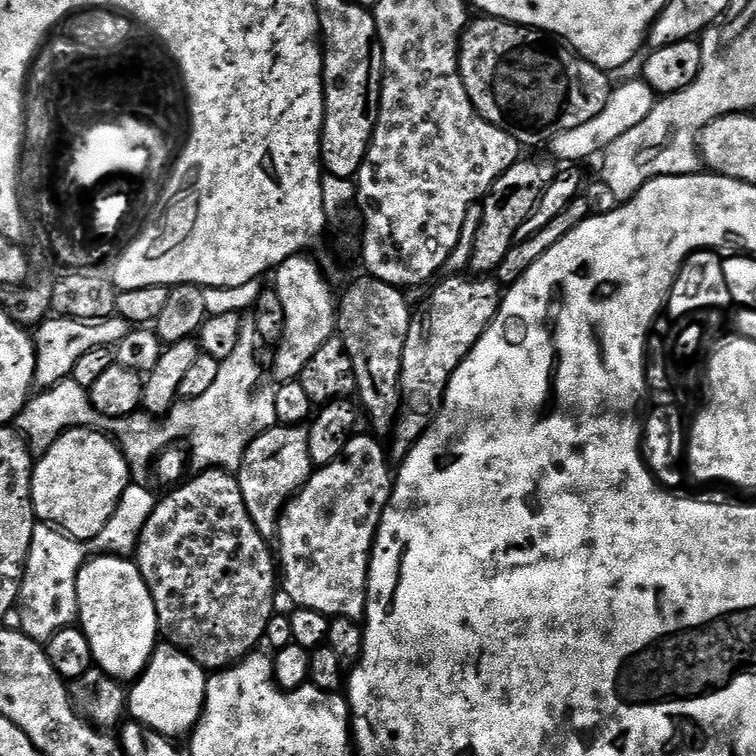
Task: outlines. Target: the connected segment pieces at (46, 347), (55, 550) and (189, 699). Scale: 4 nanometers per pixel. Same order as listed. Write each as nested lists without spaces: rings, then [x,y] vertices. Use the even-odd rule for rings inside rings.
[[[53,315],[43,320],[35,329],[36,381],[35,387],[43,390],[53,388],[58,382],[69,379],[78,360],[95,348],[112,348],[130,331],[129,324],[121,316],[111,316],[101,320],[75,320]]]
[[[43,522],[37,523],[34,538],[30,542],[30,554],[24,567],[24,581],[20,584],[18,607],[22,614],[20,631],[30,638],[47,642],[58,630],[71,628],[77,623],[78,574],[90,559],[81,541],[75,540],[67,532]]]
[[[167,642],[159,643],[146,670],[133,681],[126,698],[131,719],[169,738],[187,735],[200,720],[204,708],[207,671],[200,663]]]

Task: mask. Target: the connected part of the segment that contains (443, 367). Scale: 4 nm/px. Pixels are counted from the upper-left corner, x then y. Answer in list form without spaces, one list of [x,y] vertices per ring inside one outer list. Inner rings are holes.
[[[484,274],[467,275],[437,279],[427,289],[428,297],[415,305],[406,346],[402,350],[400,409],[386,440],[386,451],[393,461],[403,462],[410,450],[414,450],[418,438],[426,434],[432,419],[444,405],[444,395],[454,370],[458,370],[466,354],[470,354],[478,338],[482,338],[500,307],[502,288],[495,279]]]

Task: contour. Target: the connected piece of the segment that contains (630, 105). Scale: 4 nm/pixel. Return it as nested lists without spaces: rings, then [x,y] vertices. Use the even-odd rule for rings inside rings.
[[[642,78],[628,80],[621,88],[620,85],[613,87],[610,102],[606,102],[604,109],[595,118],[590,118],[590,122],[584,123],[583,126],[574,126],[574,130],[562,130],[562,134],[552,137],[551,155],[557,161],[568,160],[564,162],[580,162],[576,160],[588,160],[591,156],[599,157],[612,147],[614,141],[620,140],[622,134],[626,134],[626,130],[638,128],[646,118],[646,114],[650,114],[650,110],[656,105],[657,99],[657,93],[653,92]]]

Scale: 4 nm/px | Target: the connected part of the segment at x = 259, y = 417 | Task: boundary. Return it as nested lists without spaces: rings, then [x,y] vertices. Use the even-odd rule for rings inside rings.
[[[251,318],[245,319],[240,326],[238,346],[234,346],[230,358],[220,361],[218,378],[210,385],[210,390],[205,390],[196,400],[177,399],[175,406],[162,418],[153,418],[138,411],[132,416],[111,421],[111,435],[120,445],[133,481],[147,481],[148,468],[150,472],[158,454],[181,442],[186,445],[191,467],[196,472],[223,468],[225,472],[235,473],[250,442],[266,434],[266,430],[277,427],[276,388],[260,388],[260,360],[256,357],[256,344],[258,337],[254,322]]]

